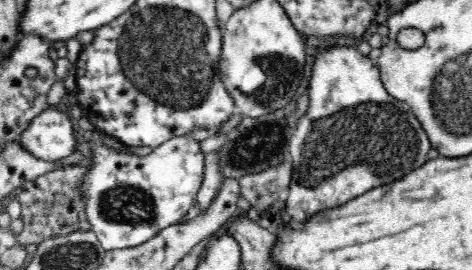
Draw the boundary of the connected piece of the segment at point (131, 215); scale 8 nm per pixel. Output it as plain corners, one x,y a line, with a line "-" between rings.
191,134
173,137
171,140
156,146
146,156
125,155
117,153
111,147
103,147
101,139
95,139
90,147
93,152
93,162
88,167
88,173
80,184
84,190
85,212
91,223
92,232
106,250
121,250
133,248
151,241
161,230
177,224
185,217
189,208
196,200
196,194
204,178
204,158
199,142

